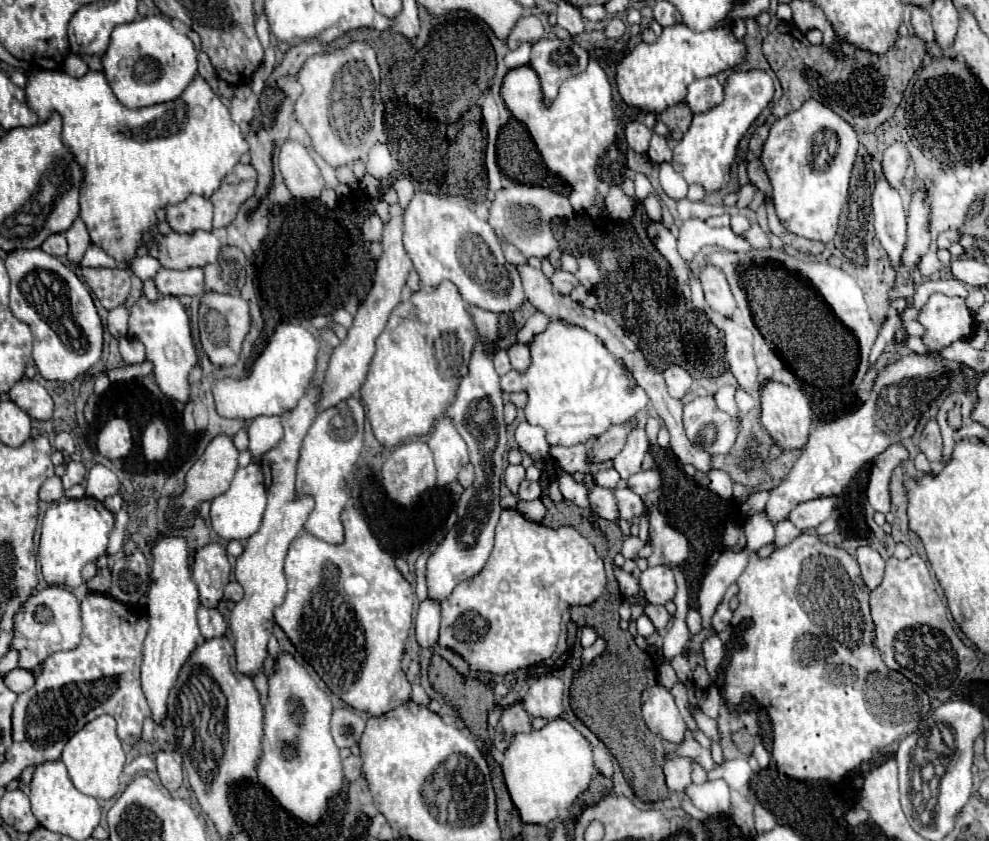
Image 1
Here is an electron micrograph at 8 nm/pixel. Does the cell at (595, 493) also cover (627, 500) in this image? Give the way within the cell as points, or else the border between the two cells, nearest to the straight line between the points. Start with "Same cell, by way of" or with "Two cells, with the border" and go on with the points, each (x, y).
Two cells, with the border (613, 489), (613, 495), (618, 509), (619, 521)

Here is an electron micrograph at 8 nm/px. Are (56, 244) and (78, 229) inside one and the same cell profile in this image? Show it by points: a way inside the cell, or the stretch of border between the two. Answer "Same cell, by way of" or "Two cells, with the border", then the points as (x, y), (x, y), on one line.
Two cells, with the border (63, 233), (68, 243), (67, 257), (65, 259)

